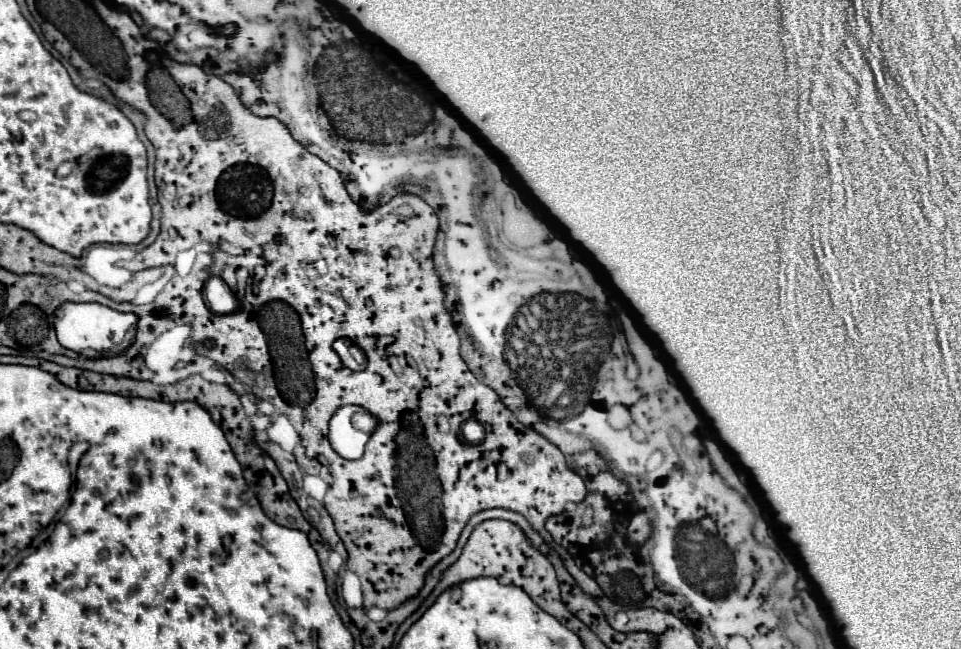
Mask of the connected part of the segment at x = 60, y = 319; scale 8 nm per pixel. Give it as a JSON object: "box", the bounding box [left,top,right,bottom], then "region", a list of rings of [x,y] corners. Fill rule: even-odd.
{"box":[55,303,137,359],"region":[[[63,303],[55,311],[55,333],[57,341],[79,355],[85,355],[89,359],[99,359],[107,355],[107,351],[113,345],[119,345],[127,331],[137,325],[135,313],[119,313],[115,309],[109,309],[99,303]]]}

